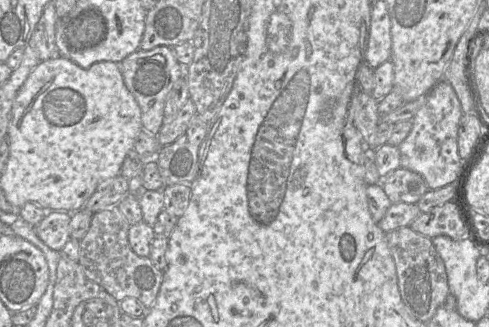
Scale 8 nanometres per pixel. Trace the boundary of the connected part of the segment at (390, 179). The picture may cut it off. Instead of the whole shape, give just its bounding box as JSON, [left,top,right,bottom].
[382,167,429,204]

